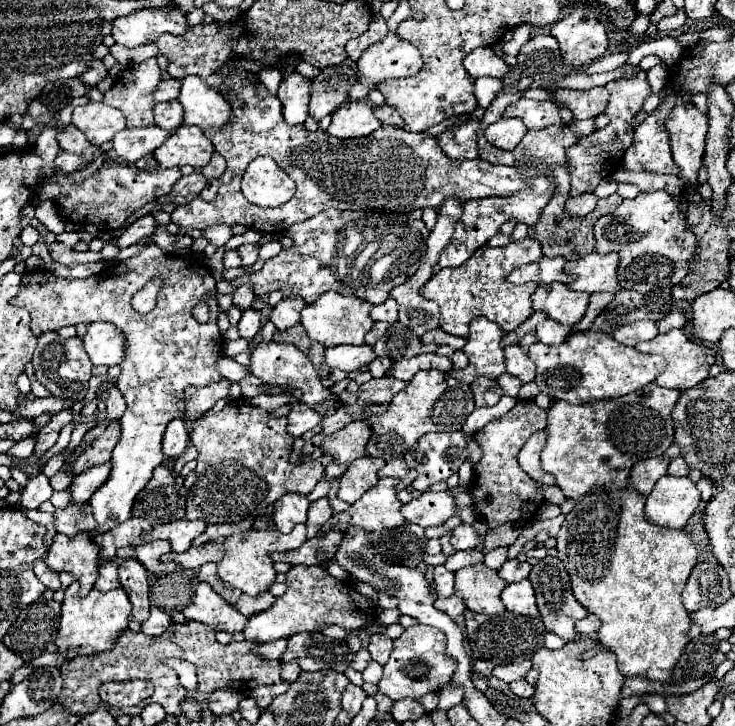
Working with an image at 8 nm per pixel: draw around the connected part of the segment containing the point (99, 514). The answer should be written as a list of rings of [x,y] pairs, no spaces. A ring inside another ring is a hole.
[[[150,242],[140,254],[114,262],[84,280],[56,278],[48,270],[22,274],[20,292],[12,304],[24,306],[30,312],[30,328],[36,336],[50,330],[56,332],[70,324],[102,320],[118,326],[126,340],[126,356],[120,364],[122,374],[118,376],[118,390],[126,400],[126,412],[120,418],[122,434],[112,450],[110,476],[90,498],[94,520],[98,522],[98,530],[90,532],[90,538],[104,530],[112,530],[132,516],[136,494],[148,484],[152,470],[166,460],[162,454],[162,436],[168,422],[182,418],[184,414],[184,406],[178,406],[178,394],[182,394],[186,386],[210,386],[222,380],[216,370],[216,362],[222,356],[222,334],[216,326],[218,298],[214,296],[216,280],[204,266],[192,264],[190,258],[166,254],[154,242]],[[154,276],[164,280],[156,308],[150,314],[138,314],[130,300]],[[208,292],[212,294],[212,298],[206,298],[210,320],[198,324],[192,316],[192,306]]]

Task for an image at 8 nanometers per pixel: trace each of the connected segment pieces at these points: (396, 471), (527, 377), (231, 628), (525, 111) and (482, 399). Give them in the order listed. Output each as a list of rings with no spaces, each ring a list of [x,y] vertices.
[[[388,460],[386,466],[378,472],[378,478],[384,478],[384,476],[394,476],[394,478],[400,478],[402,482],[408,480],[406,476],[410,474],[410,468],[406,466],[404,460]]]
[[[510,344],[504,348],[504,356],[506,356],[506,370],[512,376],[518,376],[522,382],[530,382],[534,380],[534,372],[536,366],[534,362],[522,352],[520,344]]]
[[[206,582],[198,584],[192,602],[182,610],[182,614],[188,620],[214,626],[216,630],[224,630],[228,634],[242,632],[248,622],[246,616],[242,616],[232,604],[222,600]]]
[[[520,98],[518,102],[514,102],[506,108],[504,116],[520,118],[528,130],[542,130],[552,124],[564,124],[564,120],[560,116],[560,108],[550,100],[538,102],[538,100]]]
[[[486,376],[476,378],[470,384],[470,388],[474,392],[476,406],[494,406],[500,400],[500,396],[502,396],[502,390],[500,390],[498,382],[492,380],[492,378],[486,378]]]

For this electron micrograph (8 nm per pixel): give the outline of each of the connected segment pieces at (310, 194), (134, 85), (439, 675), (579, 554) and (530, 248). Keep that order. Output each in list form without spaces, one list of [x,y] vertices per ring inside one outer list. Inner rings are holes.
[[[228,74],[224,78],[222,96],[232,106],[232,118],[220,128],[204,130],[204,136],[214,144],[216,152],[226,160],[226,172],[220,178],[220,190],[212,202],[196,196],[192,202],[176,206],[170,220],[178,226],[190,226],[204,230],[212,224],[242,224],[262,234],[282,234],[288,226],[304,222],[322,210],[382,210],[382,212],[412,212],[416,208],[438,208],[448,196],[462,200],[488,198],[488,196],[512,196],[524,186],[530,186],[530,178],[520,168],[498,166],[476,160],[452,160],[448,158],[438,140],[430,134],[412,134],[406,128],[382,126],[364,138],[338,140],[330,134],[316,130],[310,132],[304,126],[290,126],[282,118],[282,104],[278,96],[272,96],[262,82],[250,82]],[[270,156],[282,170],[296,182],[296,194],[274,210],[248,204],[240,192],[240,180],[246,166],[258,158]]]
[[[148,58],[140,64],[128,66],[114,86],[104,94],[104,102],[124,112],[128,128],[150,126],[154,124],[152,92],[158,82],[158,62],[156,58]]]
[[[424,624],[410,626],[400,638],[394,640],[394,648],[384,666],[384,676],[378,682],[378,690],[392,700],[422,698],[428,692],[440,692],[450,682],[454,664],[456,662],[444,654],[444,634],[440,634],[440,630],[432,630]]]
[[[634,488],[594,492],[580,498],[574,510],[566,514],[566,520],[556,536],[556,550],[570,574],[570,586],[576,600],[584,604],[590,614],[600,618],[602,626],[598,630],[598,640],[616,654],[620,674],[642,674],[650,680],[668,682],[672,666],[678,662],[684,646],[688,644],[686,636],[692,620],[680,602],[680,594],[692,568],[696,566],[698,550],[686,530],[664,528],[648,522],[644,518],[644,502],[644,494],[638,494]]]
[[[524,238],[520,242],[510,242],[504,248],[478,248],[470,260],[466,260],[458,268],[442,268],[436,272],[424,286],[422,296],[438,302],[440,306],[440,328],[454,336],[468,336],[468,324],[476,316],[484,316],[496,324],[504,332],[512,332],[518,328],[534,310],[532,310],[532,294],[538,284],[520,284],[514,286],[506,282],[508,274],[522,264],[538,262],[542,258],[540,242],[532,238]]]

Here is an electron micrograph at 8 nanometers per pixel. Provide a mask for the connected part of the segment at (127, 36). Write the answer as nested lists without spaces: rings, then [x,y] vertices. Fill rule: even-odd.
[[[174,6],[140,8],[112,22],[112,38],[120,46],[136,48],[140,44],[154,42],[164,32],[182,36],[188,32],[188,28],[186,16]]]

